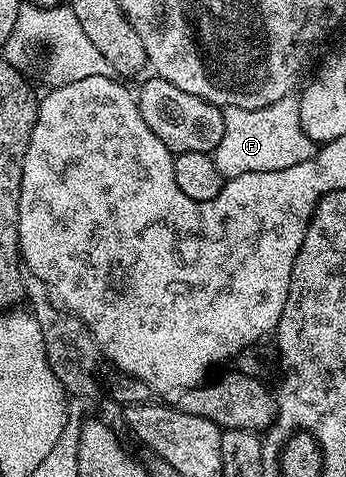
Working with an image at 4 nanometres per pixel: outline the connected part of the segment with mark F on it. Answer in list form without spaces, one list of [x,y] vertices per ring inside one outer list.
[[[287,97],[255,111],[228,107],[223,110],[222,116],[226,126],[224,137],[212,154],[226,179],[240,177],[240,173],[288,169],[288,165],[300,165],[300,161],[308,161],[308,157],[312,157],[316,150],[314,140],[302,131],[297,98]]]

